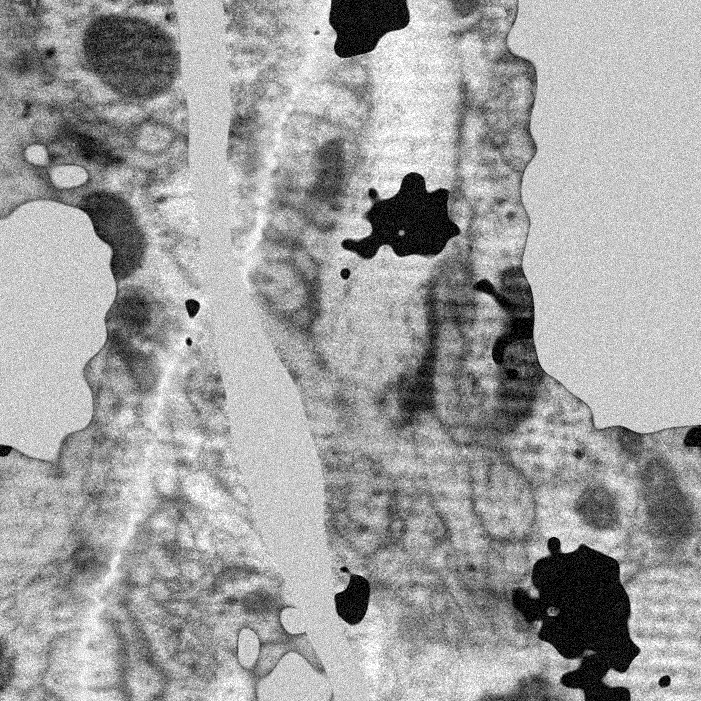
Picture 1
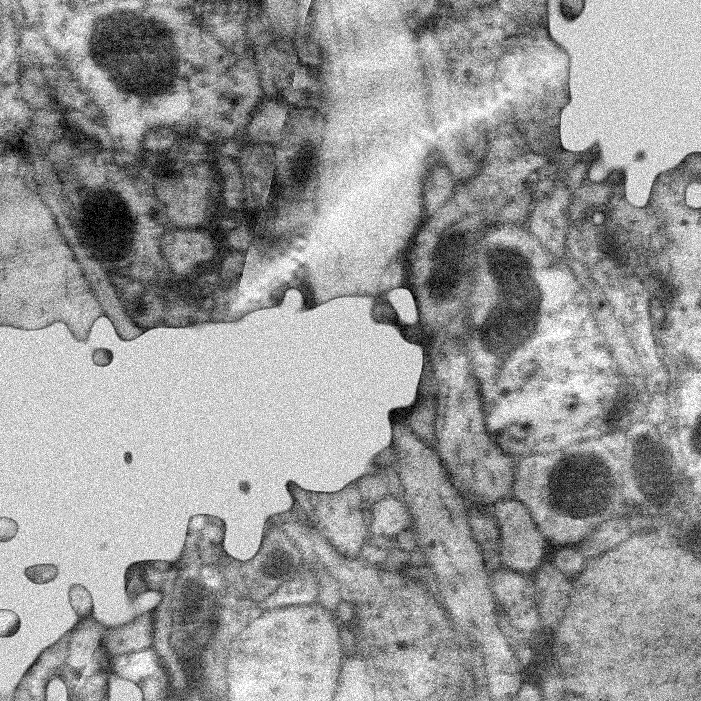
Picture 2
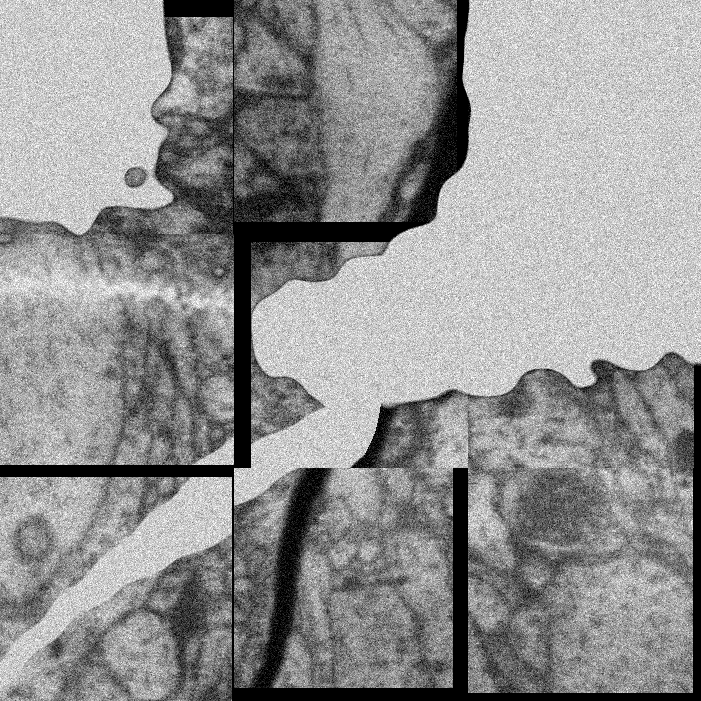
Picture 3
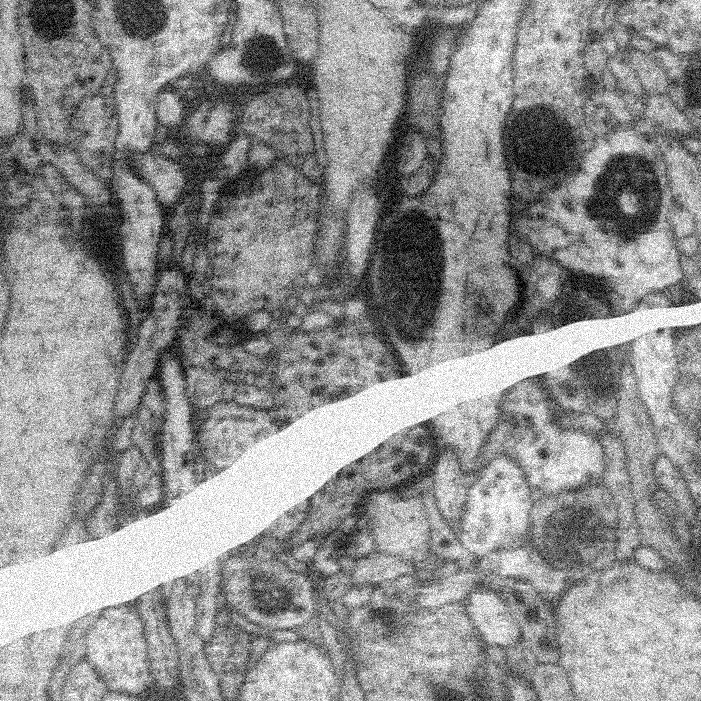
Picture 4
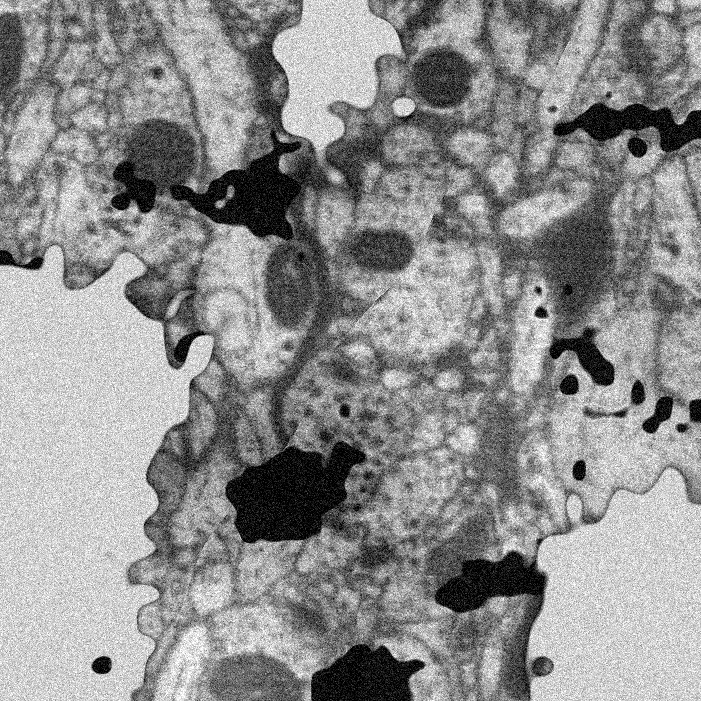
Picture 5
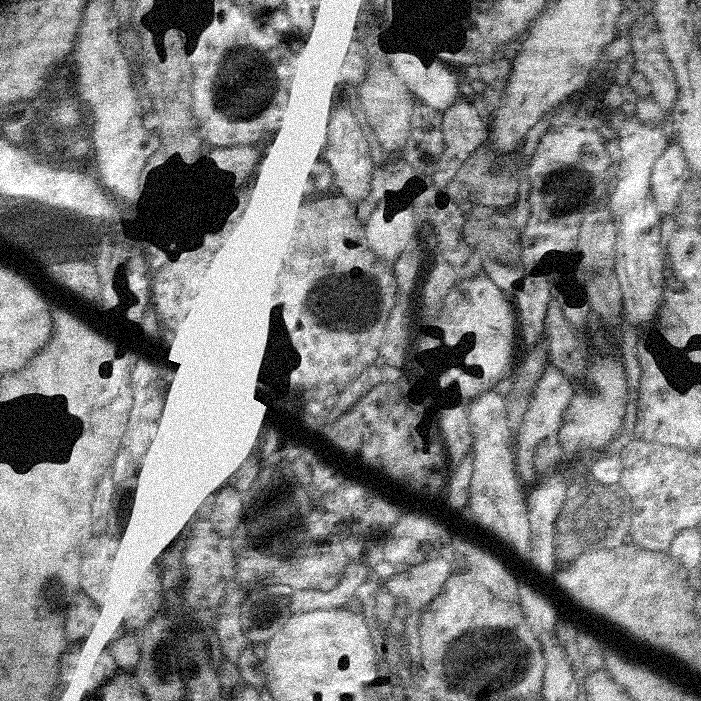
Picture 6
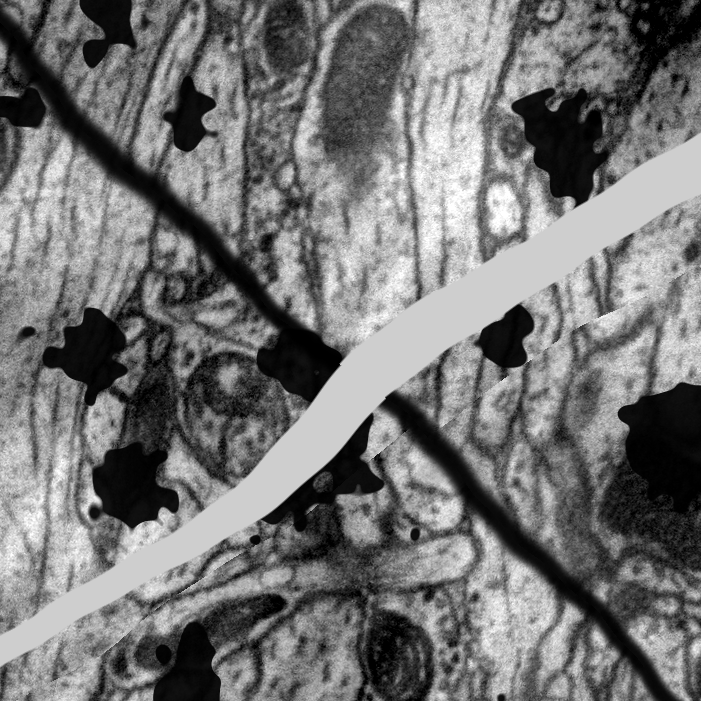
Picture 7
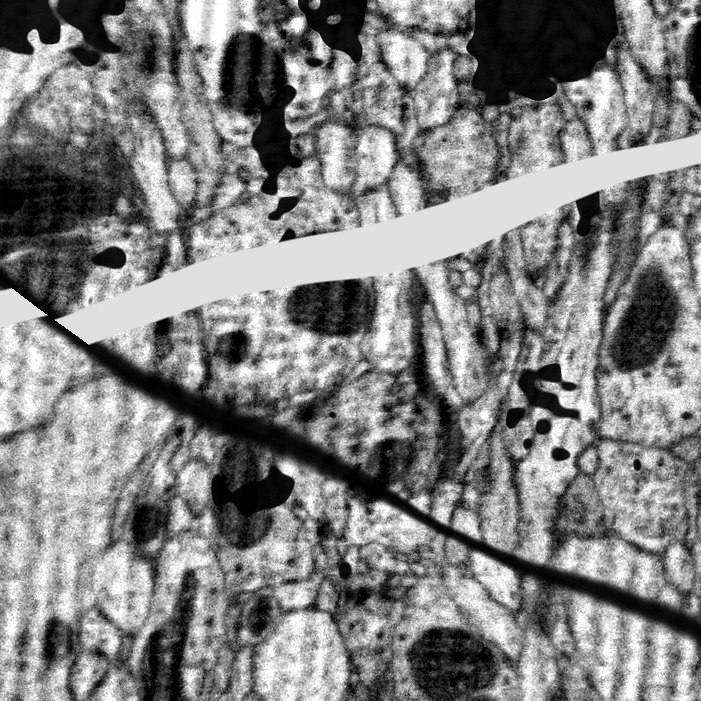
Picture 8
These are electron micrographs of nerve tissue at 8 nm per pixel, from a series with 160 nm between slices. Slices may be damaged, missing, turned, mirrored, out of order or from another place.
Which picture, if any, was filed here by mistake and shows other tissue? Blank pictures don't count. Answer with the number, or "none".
7

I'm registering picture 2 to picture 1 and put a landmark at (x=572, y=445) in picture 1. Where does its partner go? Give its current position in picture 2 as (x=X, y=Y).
(x=556, y=418)

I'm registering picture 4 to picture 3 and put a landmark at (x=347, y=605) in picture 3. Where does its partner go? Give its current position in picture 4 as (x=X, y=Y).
(x=376, y=633)

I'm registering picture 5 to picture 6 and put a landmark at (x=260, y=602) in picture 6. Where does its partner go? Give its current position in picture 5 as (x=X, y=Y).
(x=462, y=630)

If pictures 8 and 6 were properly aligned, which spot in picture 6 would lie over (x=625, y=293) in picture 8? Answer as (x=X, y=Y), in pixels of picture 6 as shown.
(x=637, y=283)

